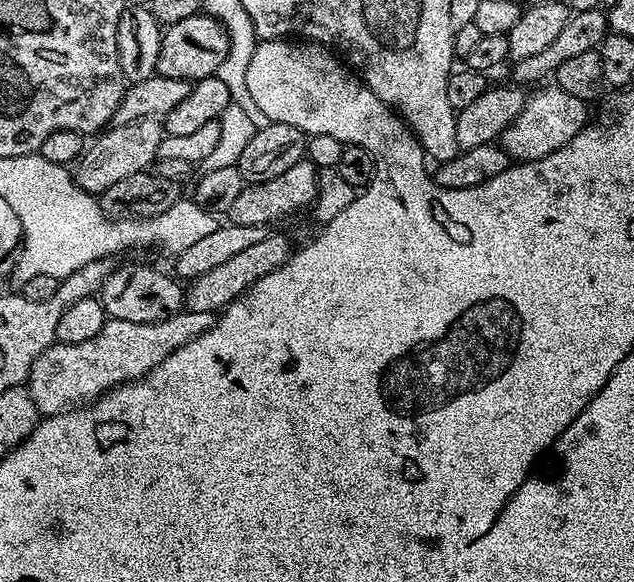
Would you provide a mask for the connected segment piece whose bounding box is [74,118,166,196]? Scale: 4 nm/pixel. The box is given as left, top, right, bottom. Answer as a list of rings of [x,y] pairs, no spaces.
[[[156,118],[136,120],[132,124],[115,125],[107,129],[97,137],[98,142],[93,147],[91,145],[77,163],[74,172],[76,183],[84,192],[96,196],[122,178],[130,178],[130,174],[151,169],[152,159],[157,159],[160,143],[164,141],[165,135],[161,121]]]

